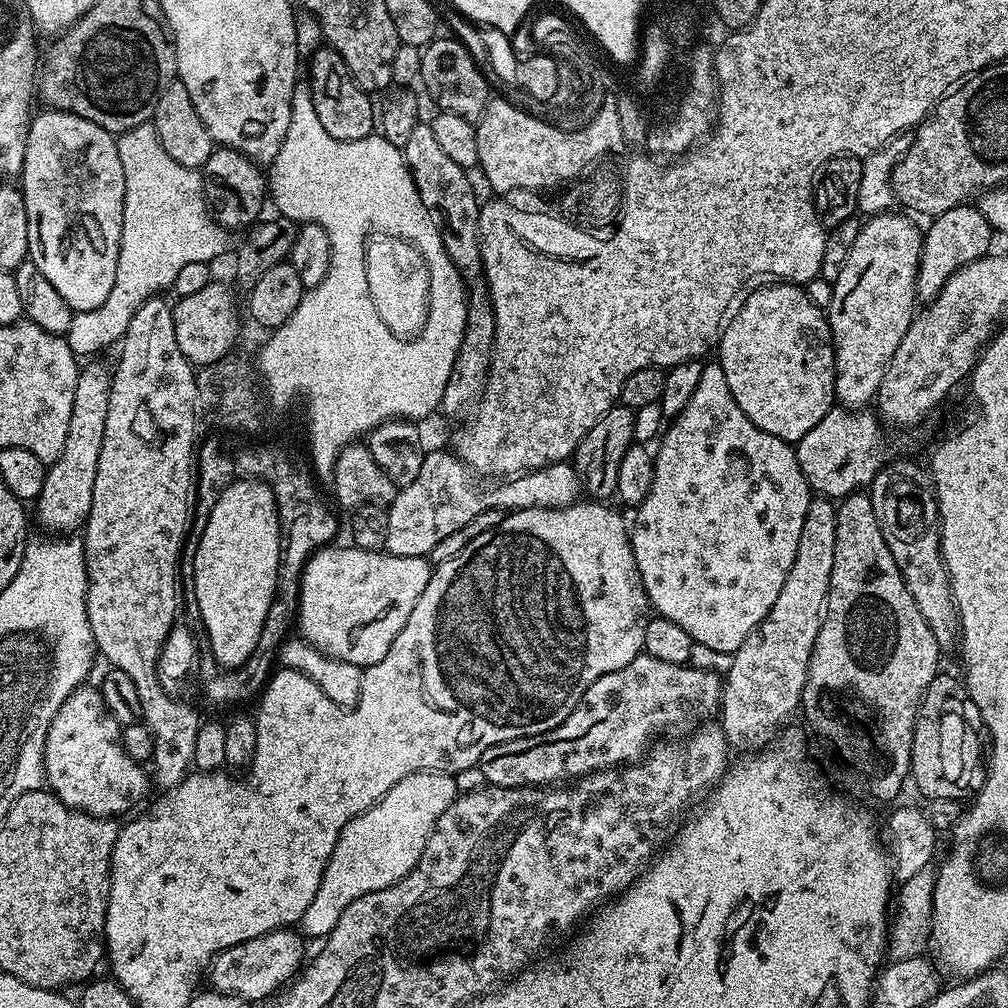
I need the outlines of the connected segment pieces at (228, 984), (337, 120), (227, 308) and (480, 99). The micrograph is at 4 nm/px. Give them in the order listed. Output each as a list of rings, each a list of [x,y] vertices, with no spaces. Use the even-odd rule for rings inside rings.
[[[295,927],[275,928],[273,932],[217,952],[212,957],[206,976],[212,979],[211,987],[217,992],[241,996],[249,1002],[264,1000],[279,988],[283,980],[291,981],[301,971],[306,960],[304,943],[305,937]]]
[[[321,46],[307,61],[307,79],[312,89],[312,105],[318,114],[318,122],[322,122],[322,130],[330,134],[330,138],[339,140],[361,140],[374,132],[374,104],[370,101],[369,93],[361,90],[354,82],[346,62],[333,48]]]
[[[213,282],[207,284],[203,290],[198,290],[189,296],[179,297],[172,304],[172,313],[174,314],[174,338],[178,342],[178,350],[182,350],[182,354],[193,366],[203,366],[213,364],[216,360],[221,360],[223,356],[229,355],[233,351],[232,348],[236,344],[236,335],[240,332],[240,312],[242,316],[242,308],[236,305],[237,293],[231,287],[227,288],[224,284]]]
[[[456,38],[450,40],[433,39],[421,51],[421,70],[419,83],[424,83],[428,96],[437,105],[439,111],[458,114],[458,118],[466,118],[473,122],[480,119],[490,99],[488,80],[480,73],[481,65]]]

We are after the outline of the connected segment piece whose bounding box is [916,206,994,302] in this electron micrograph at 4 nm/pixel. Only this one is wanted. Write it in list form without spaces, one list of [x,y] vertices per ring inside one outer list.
[[[964,206],[955,212],[935,217],[923,233],[920,269],[916,279],[916,299],[920,302],[933,300],[946,286],[946,282],[959,268],[989,255],[994,239],[990,222],[972,206]]]

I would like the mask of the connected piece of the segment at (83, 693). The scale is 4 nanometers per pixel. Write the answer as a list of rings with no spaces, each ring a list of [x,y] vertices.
[[[88,687],[75,688],[70,698],[62,702],[58,714],[54,714],[44,747],[44,779],[52,795],[58,797],[67,808],[85,812],[87,816],[120,818],[123,812],[130,811],[147,794],[150,776],[143,763],[128,756],[122,743],[122,725],[105,708],[99,691]]]

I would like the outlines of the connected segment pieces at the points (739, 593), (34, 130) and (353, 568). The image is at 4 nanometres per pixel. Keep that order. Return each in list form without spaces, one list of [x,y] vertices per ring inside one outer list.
[[[718,362],[704,364],[702,378],[698,378],[698,390],[690,394],[690,402],[671,421],[672,424],[664,432],[660,440],[660,449],[655,449],[654,482],[650,482],[650,494],[635,509],[636,525],[630,528],[630,543],[636,559],[636,569],[644,583],[649,605],[659,615],[670,622],[678,622],[697,645],[709,648],[712,652],[728,652],[734,654],[746,642],[751,632],[759,628],[761,622],[770,614],[770,606],[778,599],[782,590],[782,582],[786,582],[786,574],[790,566],[794,566],[794,554],[798,554],[798,538],[802,538],[802,522],[806,522],[808,503],[814,498],[806,478],[802,474],[802,466],[798,466],[796,449],[791,443],[774,434],[766,434],[734,402],[734,394],[730,394],[730,386],[726,386],[726,374],[722,374],[722,366]]]
[[[43,110],[31,117],[28,126],[28,137],[26,138],[26,150],[24,151],[24,170],[22,173],[22,191],[24,193],[24,205],[28,215],[28,256],[31,263],[46,274],[46,279],[50,281],[50,286],[66,298],[66,302],[72,307],[73,313],[89,312],[106,298],[110,298],[110,289],[114,287],[114,274],[118,274],[118,250],[120,249],[120,239],[122,238],[122,222],[124,221],[124,199],[126,198],[126,174],[122,170],[122,158],[118,158],[118,146],[116,136],[107,132],[102,126],[94,122],[86,122],[86,118],[78,118],[78,114],[69,112],[57,112],[55,110]]]
[[[325,546],[319,552],[312,553],[312,557],[304,564],[304,573],[300,575],[300,607],[298,609],[298,632],[308,643],[313,644],[319,652],[333,660],[341,660],[343,664],[359,664],[361,666],[371,666],[377,664],[386,654],[386,650],[390,650],[390,646],[394,642],[394,638],[398,638],[398,634],[402,630],[402,626],[406,626],[406,622],[410,618],[410,613],[414,610],[414,606],[418,606],[418,598],[422,598],[422,590],[426,590],[426,586],[430,582],[434,571],[433,565],[429,563],[423,556],[389,556],[387,551],[371,552],[370,550],[362,550],[355,546],[347,546],[348,548],[336,548],[337,546]]]

